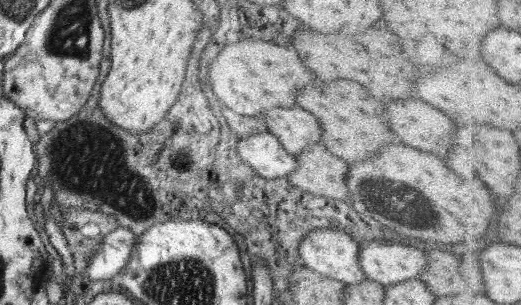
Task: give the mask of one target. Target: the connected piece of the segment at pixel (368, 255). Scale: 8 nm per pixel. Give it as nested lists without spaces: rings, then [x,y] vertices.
[[[369,240],[361,243],[359,260],[361,270],[366,276],[383,286],[412,278],[419,279],[428,265],[425,252],[412,247],[411,244],[401,246],[393,241]]]

